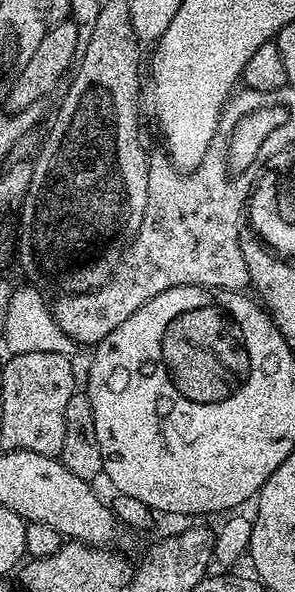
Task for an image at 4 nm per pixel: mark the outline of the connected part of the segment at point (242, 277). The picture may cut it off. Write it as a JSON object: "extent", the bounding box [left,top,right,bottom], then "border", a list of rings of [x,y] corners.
{"extent":[50,157,249,347],"border":[[[153,157],[148,164],[148,203],[146,204],[146,212],[142,220],[142,228],[136,233],[135,238],[128,244],[128,249],[124,251],[124,256],[120,260],[120,265],[116,267],[116,273],[112,278],[101,286],[98,290],[91,290],[89,294],[69,294],[67,296],[57,297],[57,302],[51,303],[50,309],[52,316],[57,322],[58,327],[62,328],[62,332],[70,338],[75,344],[95,347],[97,342],[101,342],[103,338],[110,332],[114,332],[114,328],[118,328],[118,324],[122,324],[122,320],[126,320],[130,316],[134,316],[134,312],[138,312],[138,308],[142,308],[142,304],[146,304],[146,300],[154,300],[154,296],[158,296],[162,292],[166,292],[170,288],[178,288],[179,286],[206,286],[213,290],[235,290],[243,291],[249,285],[248,269],[246,268],[246,256],[242,256],[242,244],[240,243],[240,231],[242,223],[240,217],[244,214],[244,194],[238,187],[232,183],[233,175],[230,173],[229,163],[221,160],[221,162],[212,162],[213,160],[205,160],[191,172],[181,172],[177,167],[173,166],[171,161],[165,160],[163,157]]]}

